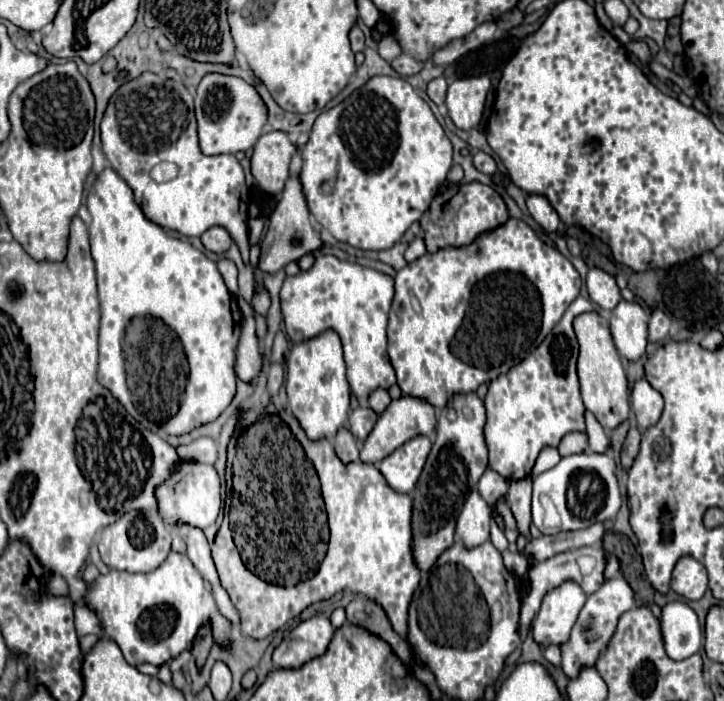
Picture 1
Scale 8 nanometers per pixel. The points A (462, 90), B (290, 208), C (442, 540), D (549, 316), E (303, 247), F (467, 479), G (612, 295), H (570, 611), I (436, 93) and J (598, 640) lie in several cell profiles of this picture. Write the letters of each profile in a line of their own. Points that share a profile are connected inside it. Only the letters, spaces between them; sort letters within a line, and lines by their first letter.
A
B E
C F
D
G
H
I
J

